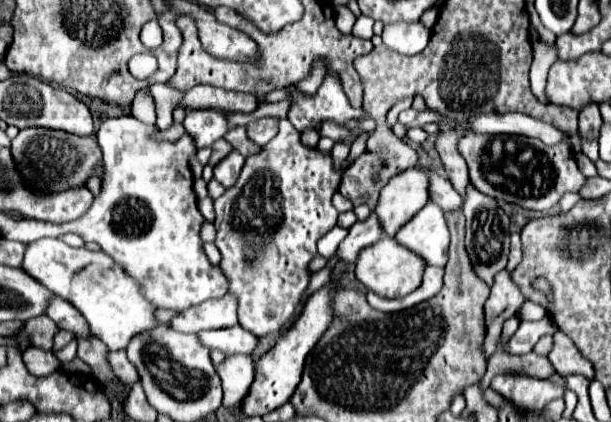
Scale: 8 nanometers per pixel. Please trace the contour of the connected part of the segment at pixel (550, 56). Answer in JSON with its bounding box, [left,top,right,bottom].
[531,35,557,103]

